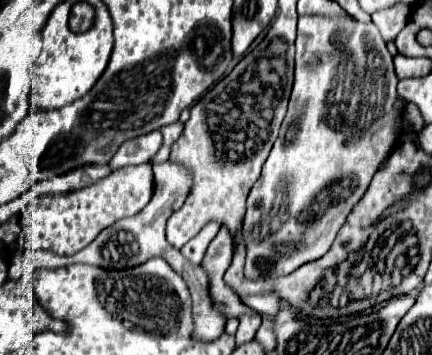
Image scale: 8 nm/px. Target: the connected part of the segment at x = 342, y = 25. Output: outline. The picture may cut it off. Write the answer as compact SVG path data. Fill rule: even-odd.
M300 16L296 38L296 76L288 114L280 126L280 134L268 160L262 166L262 176L248 194L246 214L242 220L240 234L246 246L244 276L248 280L292 274L302 264L318 260L328 252L346 214L366 192L378 164L394 150L396 84L398 78L394 74L392 54L376 26L348 18Z

